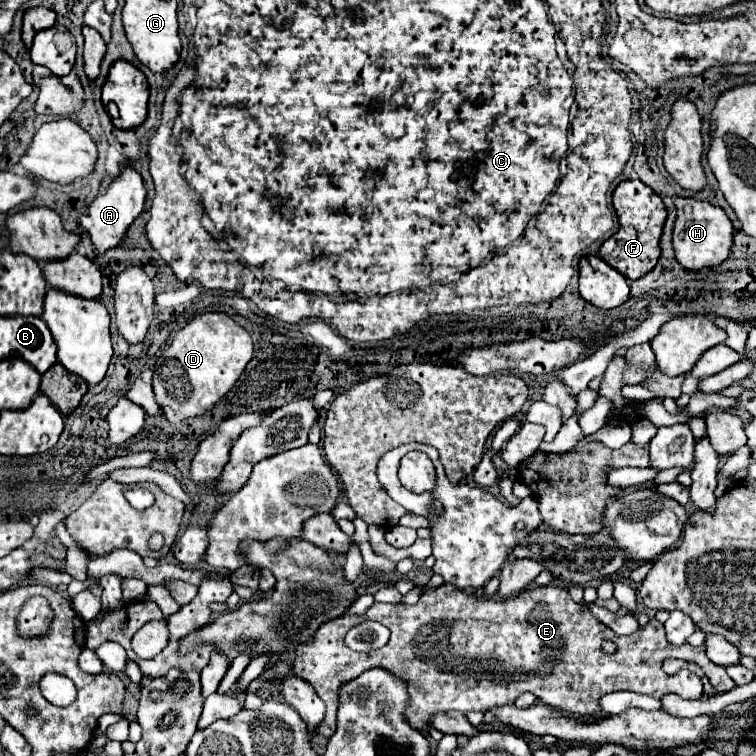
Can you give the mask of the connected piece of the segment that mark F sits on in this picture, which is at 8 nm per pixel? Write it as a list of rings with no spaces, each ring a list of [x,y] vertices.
[[[623,180],[613,192],[613,206],[619,216],[619,230],[601,244],[599,256],[607,264],[613,264],[623,276],[631,280],[641,278],[657,264],[661,254],[659,238],[667,218],[665,204],[655,194],[655,190],[643,184],[641,180]]]

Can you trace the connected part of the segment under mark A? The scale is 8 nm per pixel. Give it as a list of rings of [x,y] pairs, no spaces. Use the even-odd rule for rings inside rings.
[[[127,164],[121,168],[121,174],[105,188],[105,192],[95,196],[95,200],[87,206],[87,212],[81,214],[79,224],[83,230],[89,232],[97,252],[105,252],[121,242],[121,238],[125,236],[131,222],[141,214],[141,210],[145,206],[145,194],[147,192],[145,192],[141,174],[133,166]]]

